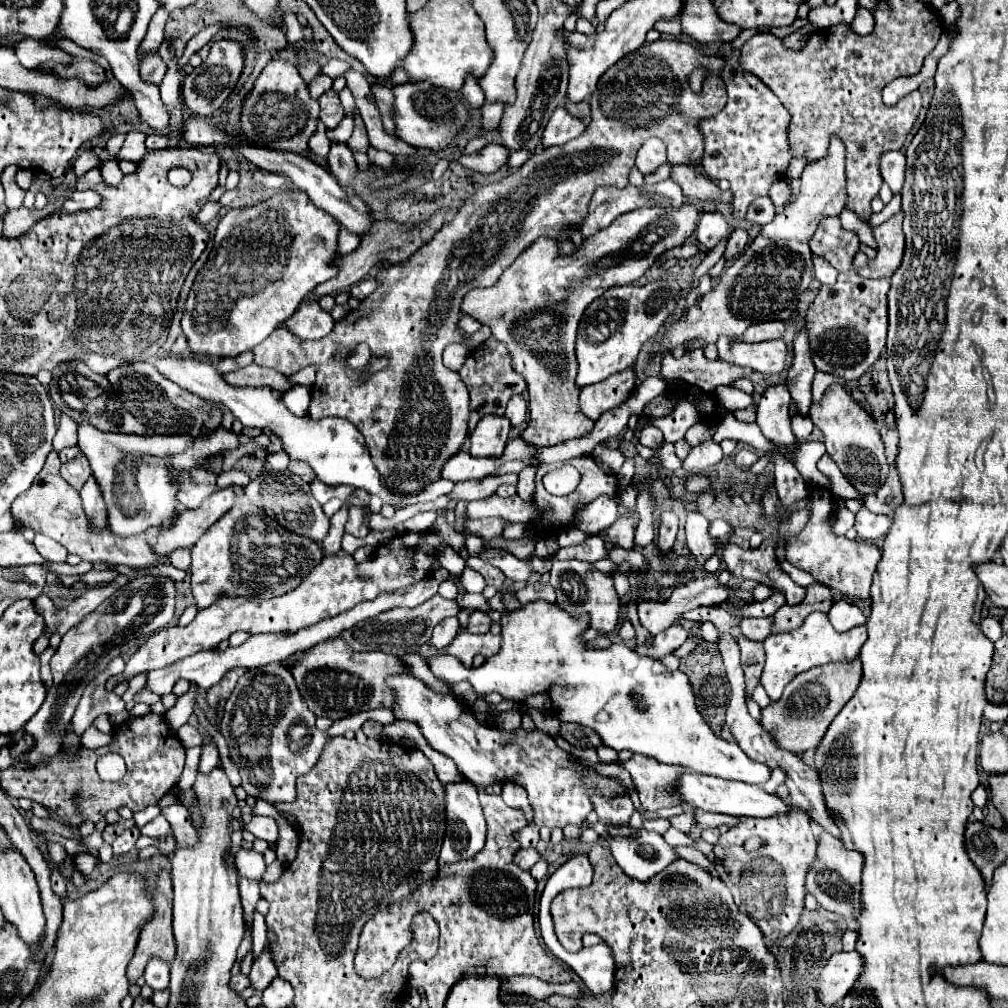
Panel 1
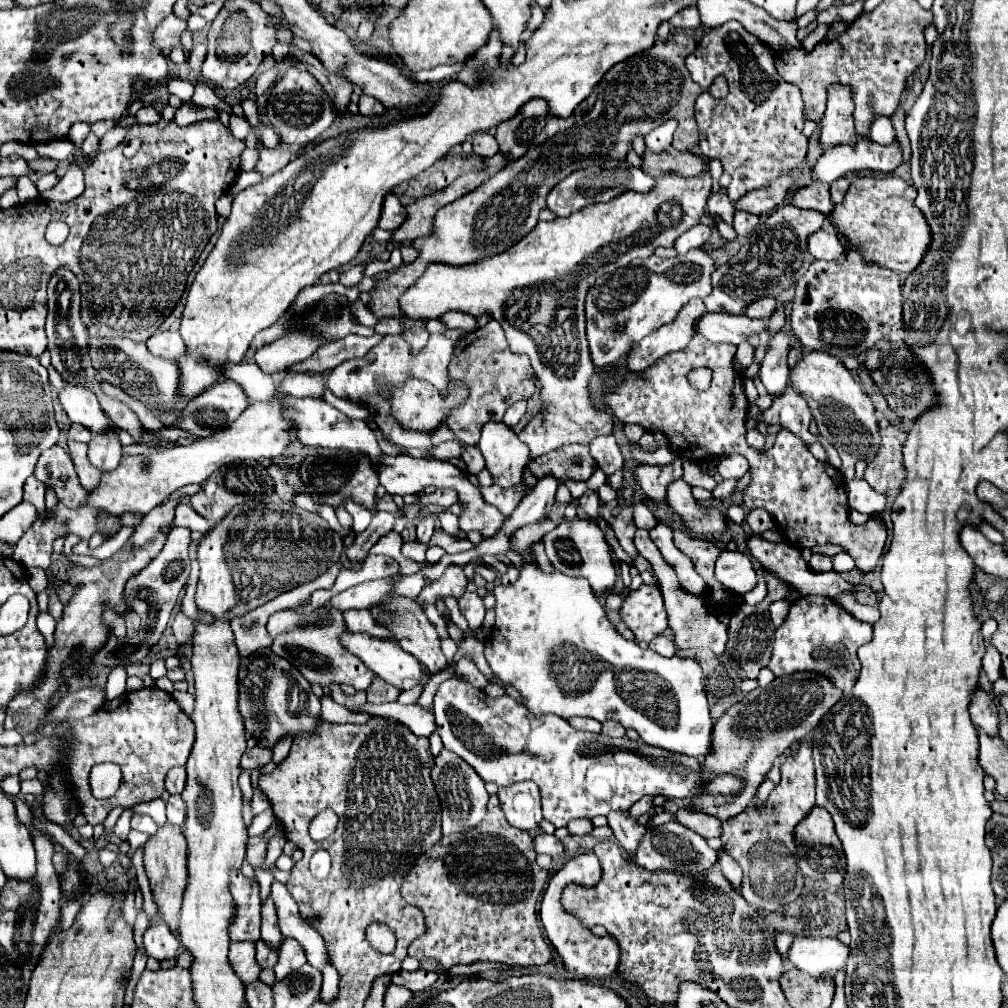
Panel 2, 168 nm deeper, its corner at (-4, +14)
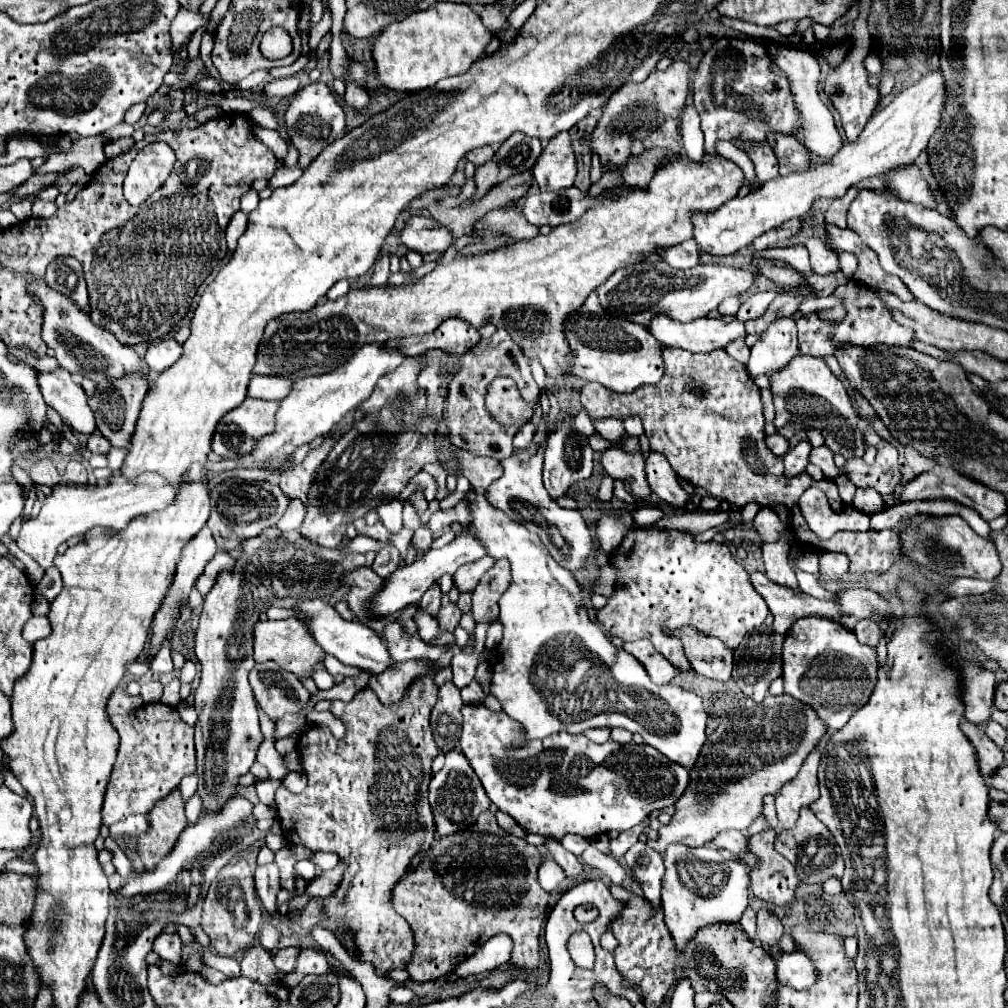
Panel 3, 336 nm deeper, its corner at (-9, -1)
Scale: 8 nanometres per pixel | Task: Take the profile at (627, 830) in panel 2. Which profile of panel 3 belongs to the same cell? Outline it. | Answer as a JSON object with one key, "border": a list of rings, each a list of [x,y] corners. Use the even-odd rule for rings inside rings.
{"border":[[[636,843],[628,853],[626,853],[626,863],[634,869],[634,875],[638,877],[644,899],[652,905],[660,905],[660,891],[662,891],[662,877],[664,877],[664,859],[662,855],[654,853],[652,847],[646,843]]]}

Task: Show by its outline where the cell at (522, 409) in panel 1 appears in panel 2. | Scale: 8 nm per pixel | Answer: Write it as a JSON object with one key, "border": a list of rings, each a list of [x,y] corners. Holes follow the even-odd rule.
{"border":[[[517,402],[517,404],[513,404],[507,412],[505,412],[505,416],[503,416],[503,422],[511,428],[511,426],[515,426],[521,418],[523,418],[523,414],[525,414],[525,408],[527,408],[527,402]]]}

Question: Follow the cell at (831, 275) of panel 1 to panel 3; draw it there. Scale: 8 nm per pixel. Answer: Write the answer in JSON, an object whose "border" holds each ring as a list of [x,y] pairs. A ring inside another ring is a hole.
{"border":[[[814,237],[808,239],[806,249],[810,253],[812,269],[818,275],[828,275],[828,273],[834,273],[840,269],[838,267],[838,255],[834,255],[834,251],[822,239],[814,239]]]}

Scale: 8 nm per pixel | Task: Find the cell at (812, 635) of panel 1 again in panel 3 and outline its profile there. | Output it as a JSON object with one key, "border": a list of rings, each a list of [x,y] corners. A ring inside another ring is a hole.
{"border":[[[804,617],[792,625],[782,649],[782,669],[784,669],[786,695],[810,705],[816,711],[816,715],[826,723],[826,727],[832,731],[842,729],[848,723],[848,719],[868,703],[878,679],[876,651],[872,647],[858,643],[856,635],[852,631],[846,631],[840,623],[818,617]]]}

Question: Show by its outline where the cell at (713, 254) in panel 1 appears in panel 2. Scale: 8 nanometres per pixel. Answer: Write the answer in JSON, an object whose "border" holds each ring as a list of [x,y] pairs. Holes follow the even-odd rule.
{"border":[[[725,22],[713,28],[709,34],[701,38],[695,52],[685,60],[691,72],[691,78],[703,88],[703,94],[695,102],[695,120],[699,126],[699,148],[705,158],[715,158],[723,164],[725,172],[731,176],[731,184],[727,188],[727,196],[731,202],[737,202],[747,192],[769,186],[777,176],[794,173],[802,185],[811,184],[810,172],[805,171],[807,154],[807,138],[801,134],[803,130],[803,100],[801,92],[797,92],[795,84],[789,84],[777,76],[773,68],[773,56],[769,56],[769,48],[761,44],[753,34],[749,34],[739,22]],[[721,74],[727,78],[729,96],[715,100],[707,94],[713,78]]]}

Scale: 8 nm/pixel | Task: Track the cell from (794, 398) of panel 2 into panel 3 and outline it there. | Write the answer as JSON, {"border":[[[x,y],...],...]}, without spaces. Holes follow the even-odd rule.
{"border":[[[800,441],[794,449],[790,449],[784,455],[784,467],[786,467],[784,469],[784,477],[796,477],[806,469],[810,449],[812,449],[812,445],[808,441]]]}

